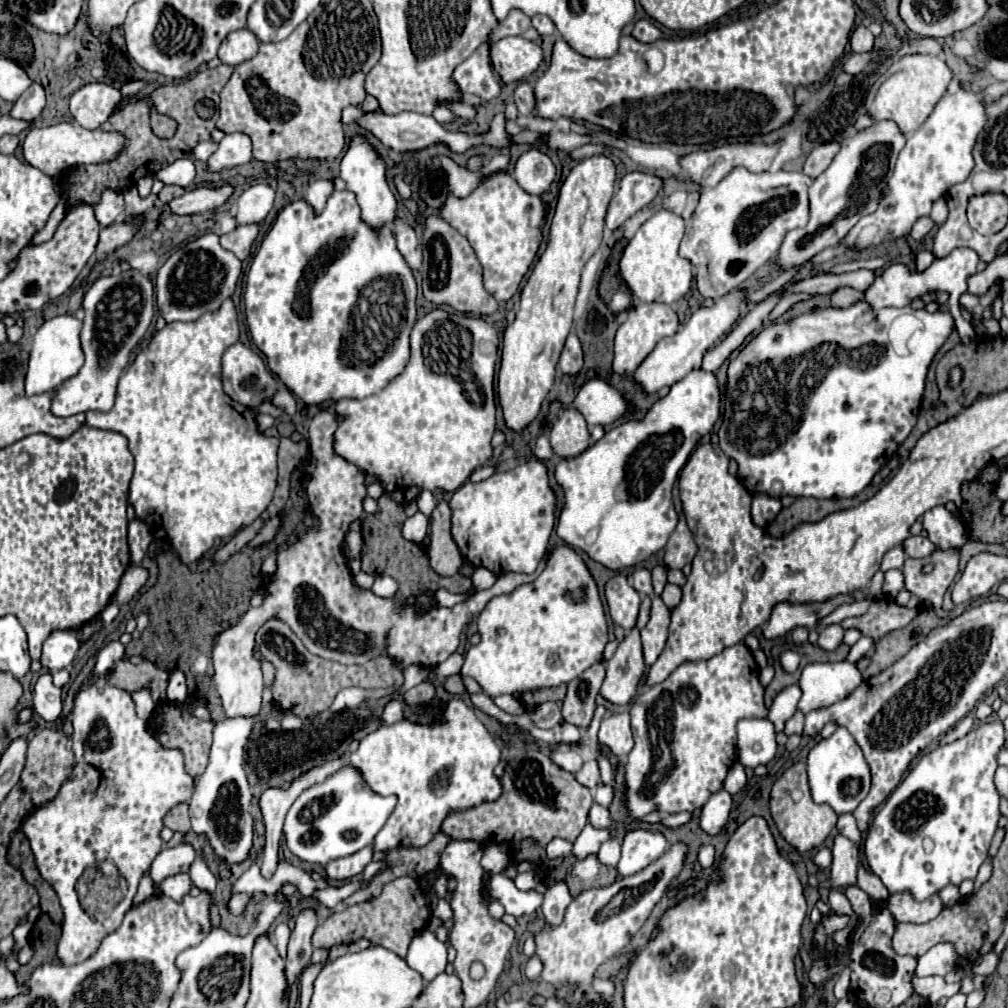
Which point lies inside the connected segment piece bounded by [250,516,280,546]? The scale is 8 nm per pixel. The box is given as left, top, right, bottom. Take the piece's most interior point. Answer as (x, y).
(270, 528)

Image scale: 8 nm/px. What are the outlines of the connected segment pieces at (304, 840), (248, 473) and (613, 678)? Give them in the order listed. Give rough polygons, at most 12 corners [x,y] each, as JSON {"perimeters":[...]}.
{"perimeters":[[[352,766],[306,788],[284,822],[292,854],[350,856],[386,824],[396,796]],[[232,300],[172,322],[86,426],[184,564],[268,508],[278,440],[222,390]],[[644,596],[636,628],[606,662],[600,694],[612,704],[634,700],[644,678],[640,628],[650,616]]]}

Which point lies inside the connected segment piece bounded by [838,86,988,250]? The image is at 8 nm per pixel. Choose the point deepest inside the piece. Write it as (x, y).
(939, 154)

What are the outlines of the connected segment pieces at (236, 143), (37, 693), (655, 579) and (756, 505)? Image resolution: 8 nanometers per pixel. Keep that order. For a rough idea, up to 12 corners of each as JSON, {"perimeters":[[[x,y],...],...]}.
{"perimeters":[[[242,132],[226,134],[206,160],[222,172],[252,160],[252,142]],[[52,674],[34,684],[34,708],[54,722],[62,714],[60,688]],[[656,566],[652,570],[652,584],[656,596],[666,586],[666,568]],[[756,494],[752,522],[766,528],[782,504],[778,498]]]}

